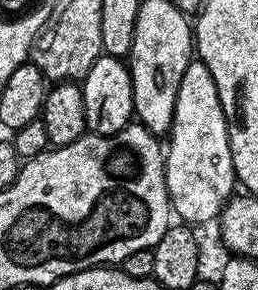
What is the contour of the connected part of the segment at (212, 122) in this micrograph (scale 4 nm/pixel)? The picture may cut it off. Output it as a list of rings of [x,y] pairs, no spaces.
[[[192,59],[189,67],[185,67],[185,75],[181,75],[169,140],[171,142],[165,145],[165,168],[167,194],[171,197],[174,216],[192,227],[200,227],[206,221],[214,222],[236,192],[237,182],[217,83],[213,83],[209,67],[198,59]]]

